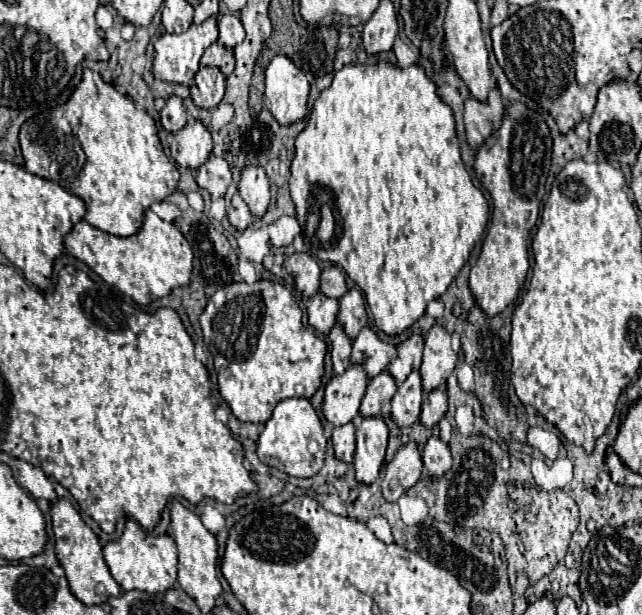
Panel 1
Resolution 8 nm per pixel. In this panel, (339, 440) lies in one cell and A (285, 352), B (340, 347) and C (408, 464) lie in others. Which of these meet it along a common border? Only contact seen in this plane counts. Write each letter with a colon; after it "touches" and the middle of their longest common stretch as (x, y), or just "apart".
A: apart
B: apart
C: apart

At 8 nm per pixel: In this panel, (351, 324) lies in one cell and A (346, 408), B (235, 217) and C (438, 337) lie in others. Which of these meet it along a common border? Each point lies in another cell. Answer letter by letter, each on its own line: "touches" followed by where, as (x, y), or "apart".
A: apart
B: apart
C: apart

